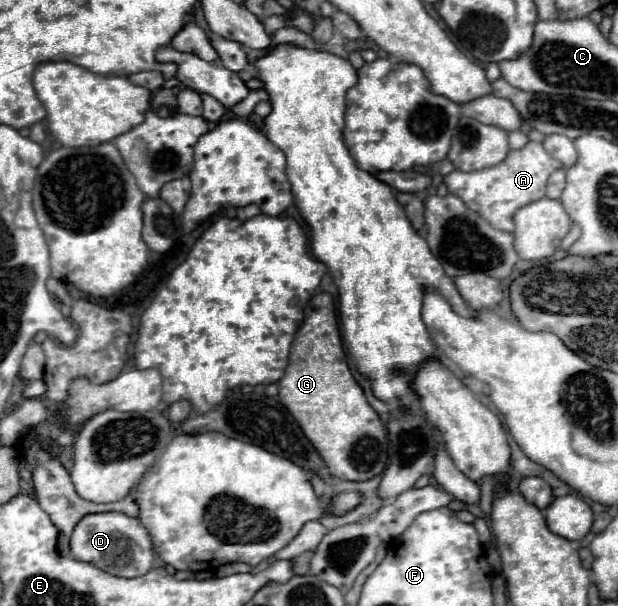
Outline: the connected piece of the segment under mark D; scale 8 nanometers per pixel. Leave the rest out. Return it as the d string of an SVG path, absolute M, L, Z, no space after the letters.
M120 512L90 514L78 522L72 532L70 550L76 560L90 562L108 574L120 578L136 578L146 574L154 562L154 548L148 536L148 530L140 524L138 518L130 518Z

